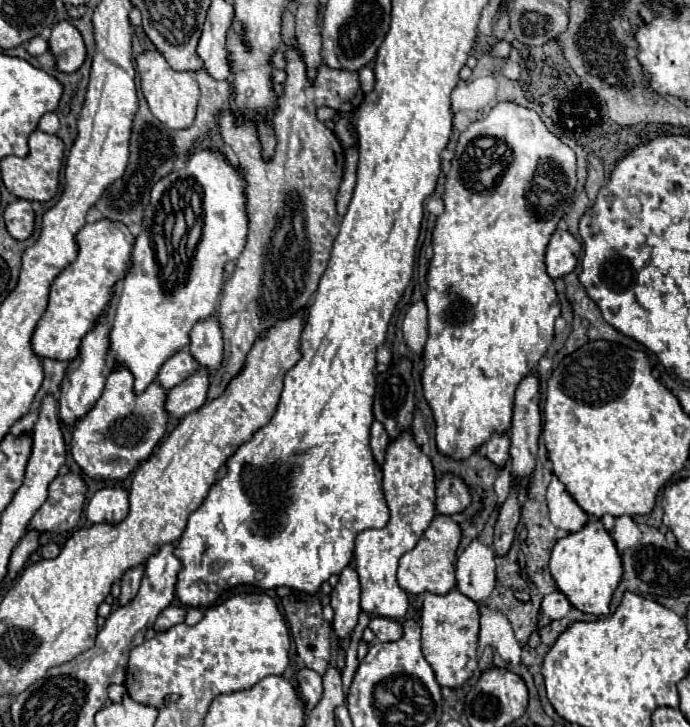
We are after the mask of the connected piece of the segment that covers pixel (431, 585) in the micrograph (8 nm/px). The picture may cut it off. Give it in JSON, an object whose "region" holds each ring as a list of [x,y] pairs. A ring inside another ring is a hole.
{"region":[[[436,514],[430,526],[424,530],[420,536],[418,544],[414,550],[406,552],[400,558],[398,566],[398,584],[402,590],[408,594],[422,594],[422,592],[436,592],[436,594],[446,594],[456,586],[456,576],[454,576],[454,562],[456,562],[456,550],[462,540],[462,530],[460,526],[444,514]]]}

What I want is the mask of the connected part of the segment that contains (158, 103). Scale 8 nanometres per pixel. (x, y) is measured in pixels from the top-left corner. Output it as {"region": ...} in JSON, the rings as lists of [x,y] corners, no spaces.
{"region":[[[144,50],[136,56],[136,70],[140,74],[142,94],[150,106],[150,112],[168,128],[186,128],[192,124],[198,104],[198,84],[192,72],[176,72],[170,68],[166,58],[156,50]]]}

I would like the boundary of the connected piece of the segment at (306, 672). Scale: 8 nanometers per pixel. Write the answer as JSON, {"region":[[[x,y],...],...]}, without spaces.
{"region":[[[300,666],[294,674],[294,680],[298,682],[298,688],[302,692],[302,698],[306,702],[306,710],[314,708],[314,704],[322,696],[322,676],[306,666]]]}

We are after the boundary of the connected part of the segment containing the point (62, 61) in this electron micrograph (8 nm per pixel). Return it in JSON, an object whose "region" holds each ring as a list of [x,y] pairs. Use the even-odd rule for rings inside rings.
{"region":[[[68,20],[58,22],[52,28],[48,46],[60,72],[76,72],[86,58],[84,40]]]}

